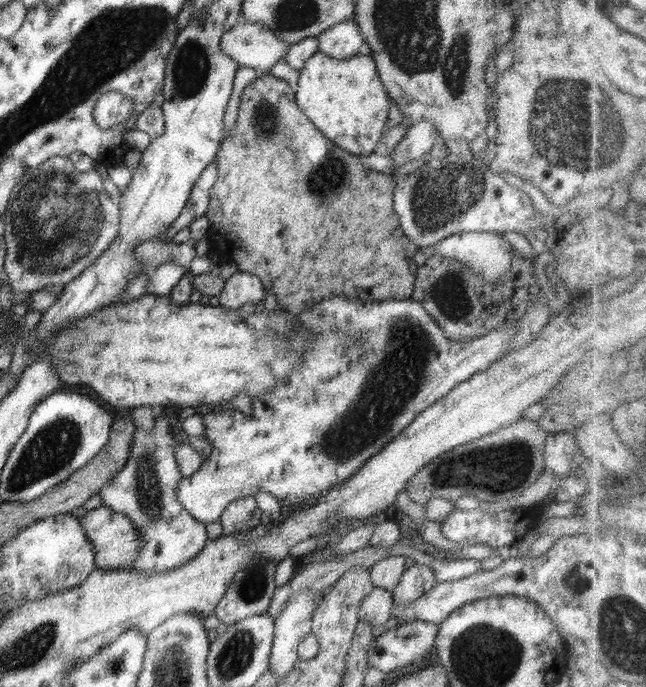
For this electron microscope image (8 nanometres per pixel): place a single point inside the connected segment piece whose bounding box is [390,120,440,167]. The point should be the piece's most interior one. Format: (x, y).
(420, 138)

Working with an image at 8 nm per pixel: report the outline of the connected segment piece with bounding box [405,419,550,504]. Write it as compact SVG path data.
M520 419L488 437L468 442L436 457L407 482L405 490L417 504L426 504L433 498L454 502L458 497L469 494L466 486L470 484L502 492L497 500L517 500L523 490L547 471L544 466L544 445L548 436L550 434L542 430L538 422Z

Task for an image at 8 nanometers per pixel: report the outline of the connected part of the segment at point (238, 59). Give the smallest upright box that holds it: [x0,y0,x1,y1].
[220,18,291,74]

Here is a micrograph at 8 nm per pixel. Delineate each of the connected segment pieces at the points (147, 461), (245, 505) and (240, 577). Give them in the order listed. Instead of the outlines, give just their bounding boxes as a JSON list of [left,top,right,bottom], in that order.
[[99,409,209,576],[220,496,262,535],[213,559,277,625]]

